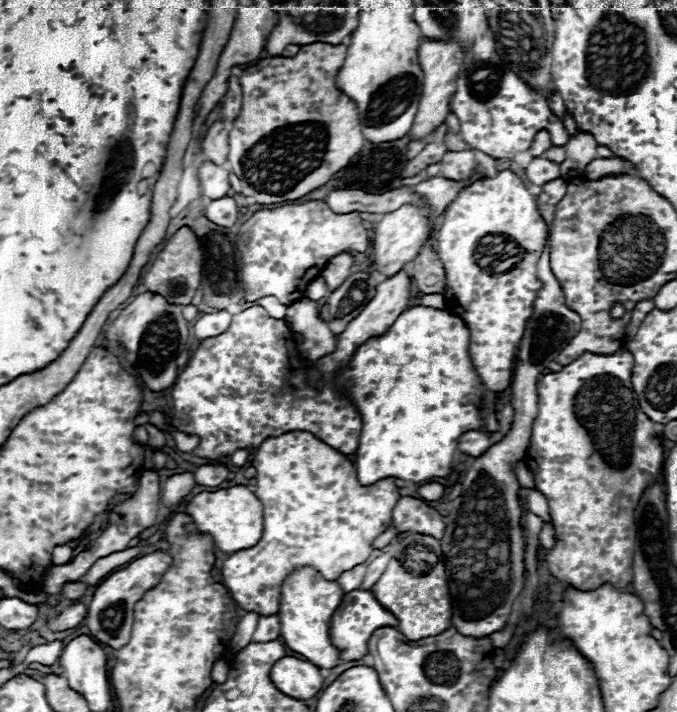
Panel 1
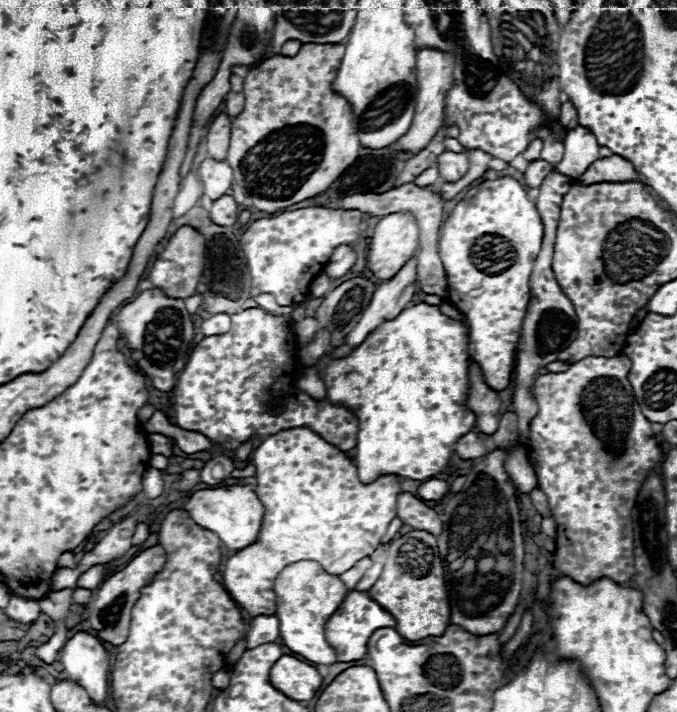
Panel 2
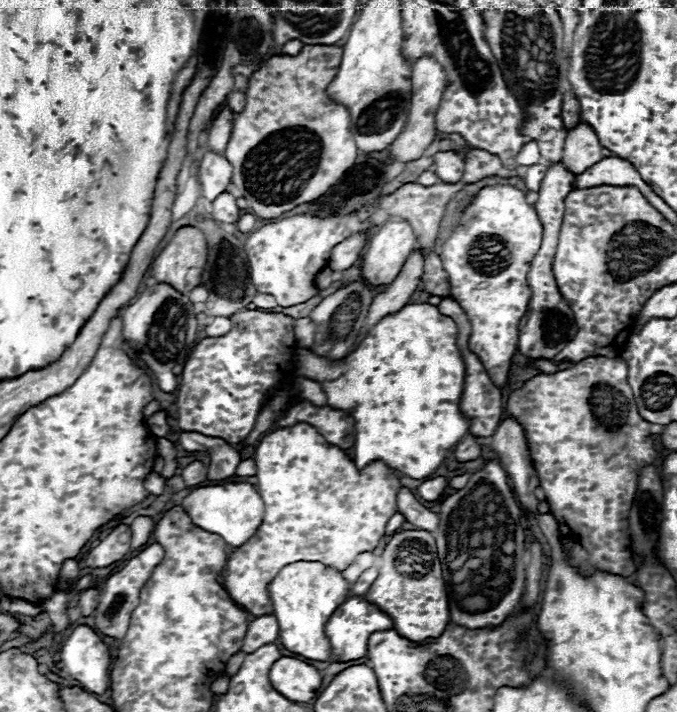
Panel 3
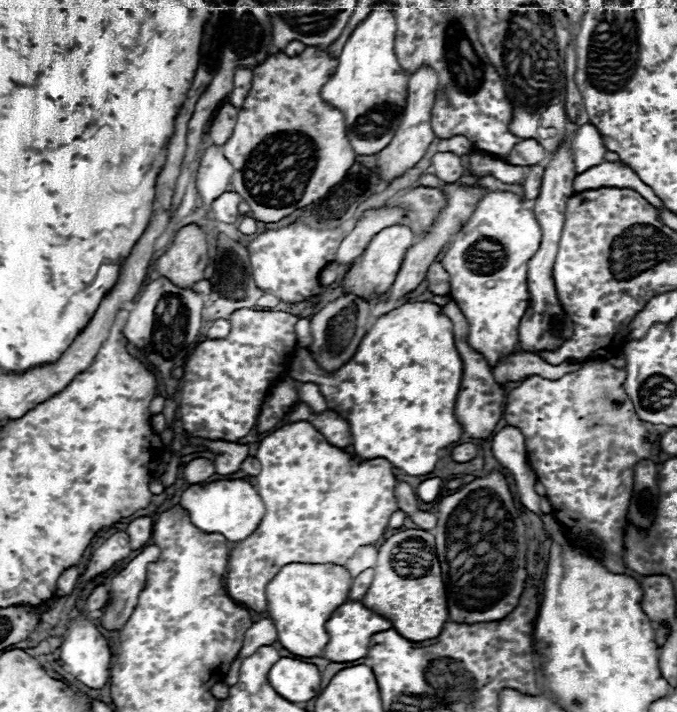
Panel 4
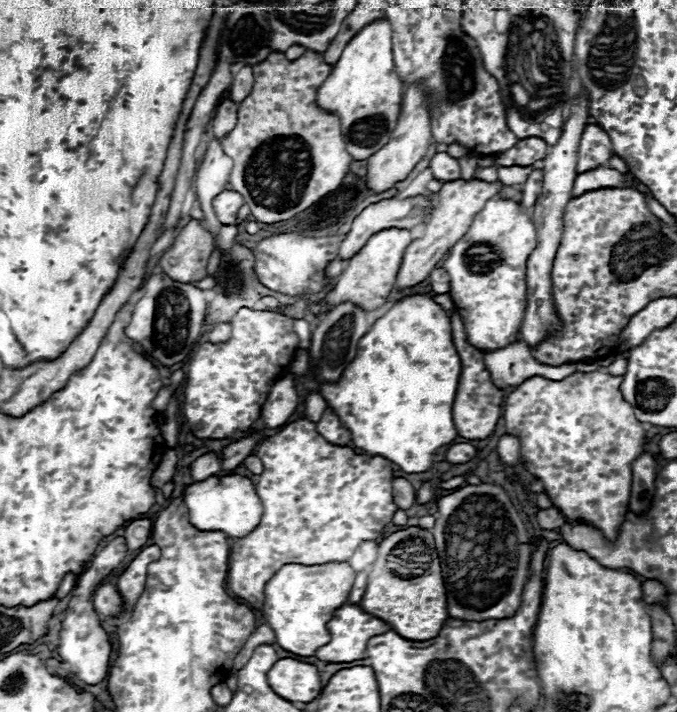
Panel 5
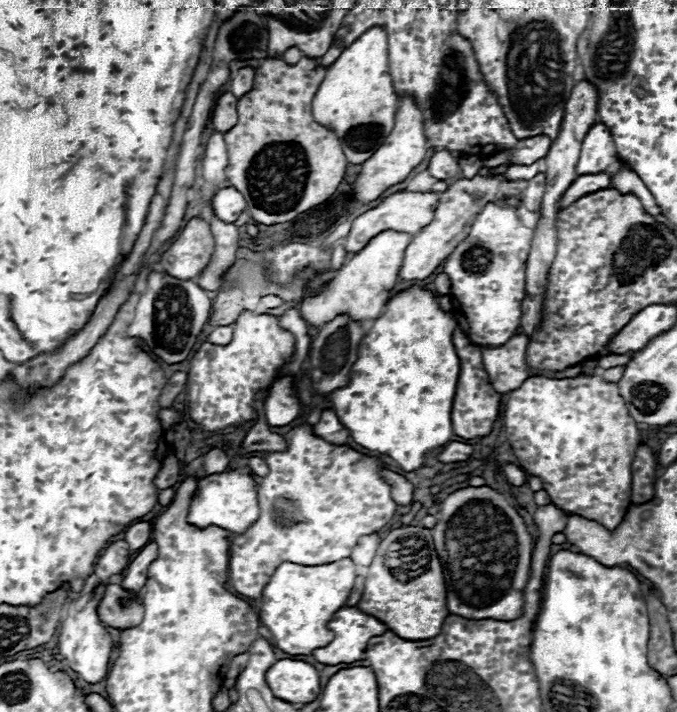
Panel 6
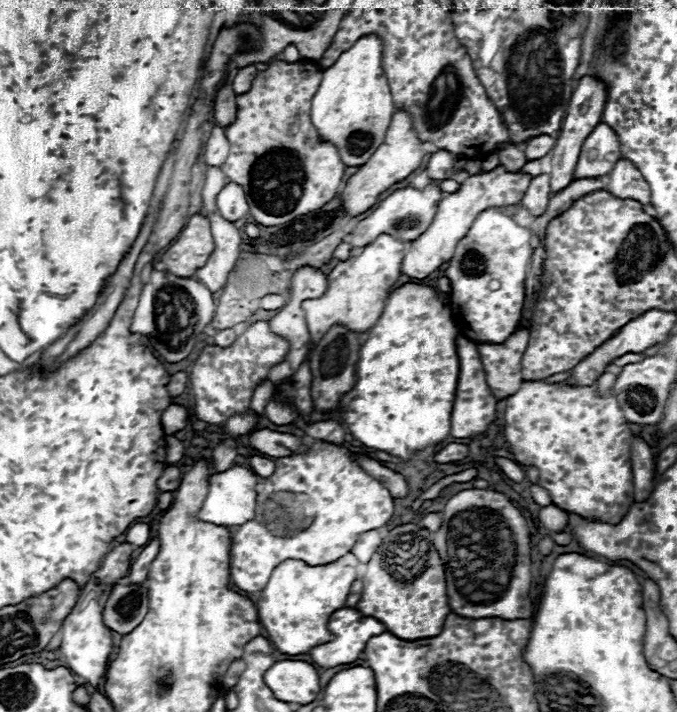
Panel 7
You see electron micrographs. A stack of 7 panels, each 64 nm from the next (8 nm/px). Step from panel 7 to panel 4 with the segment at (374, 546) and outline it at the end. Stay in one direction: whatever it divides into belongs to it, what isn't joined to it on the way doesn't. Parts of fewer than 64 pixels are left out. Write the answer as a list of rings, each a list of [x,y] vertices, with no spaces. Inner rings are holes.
[[[376,546],[360,548],[360,550],[358,550],[350,560],[348,560],[348,564],[346,564],[346,570],[350,572],[350,576],[352,576],[352,578],[356,578],[362,570],[372,568],[372,566],[376,564],[376,554],[378,554]]]

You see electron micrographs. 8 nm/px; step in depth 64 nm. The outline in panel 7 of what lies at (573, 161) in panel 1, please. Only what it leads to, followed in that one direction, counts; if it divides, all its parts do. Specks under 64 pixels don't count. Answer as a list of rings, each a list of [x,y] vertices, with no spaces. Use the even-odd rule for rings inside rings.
[[[598,124],[582,144],[580,158],[576,162],[574,178],[582,176],[606,176],[620,160],[616,134],[608,124]]]

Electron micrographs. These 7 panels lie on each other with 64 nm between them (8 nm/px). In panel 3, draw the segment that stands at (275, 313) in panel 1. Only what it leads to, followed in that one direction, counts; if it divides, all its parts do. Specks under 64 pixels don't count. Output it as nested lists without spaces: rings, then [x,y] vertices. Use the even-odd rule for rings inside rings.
[[[256,294],[252,302],[254,302],[258,308],[264,308],[264,310],[274,310],[274,308],[278,306],[276,300],[274,300],[274,296],[270,296],[270,294]]]

